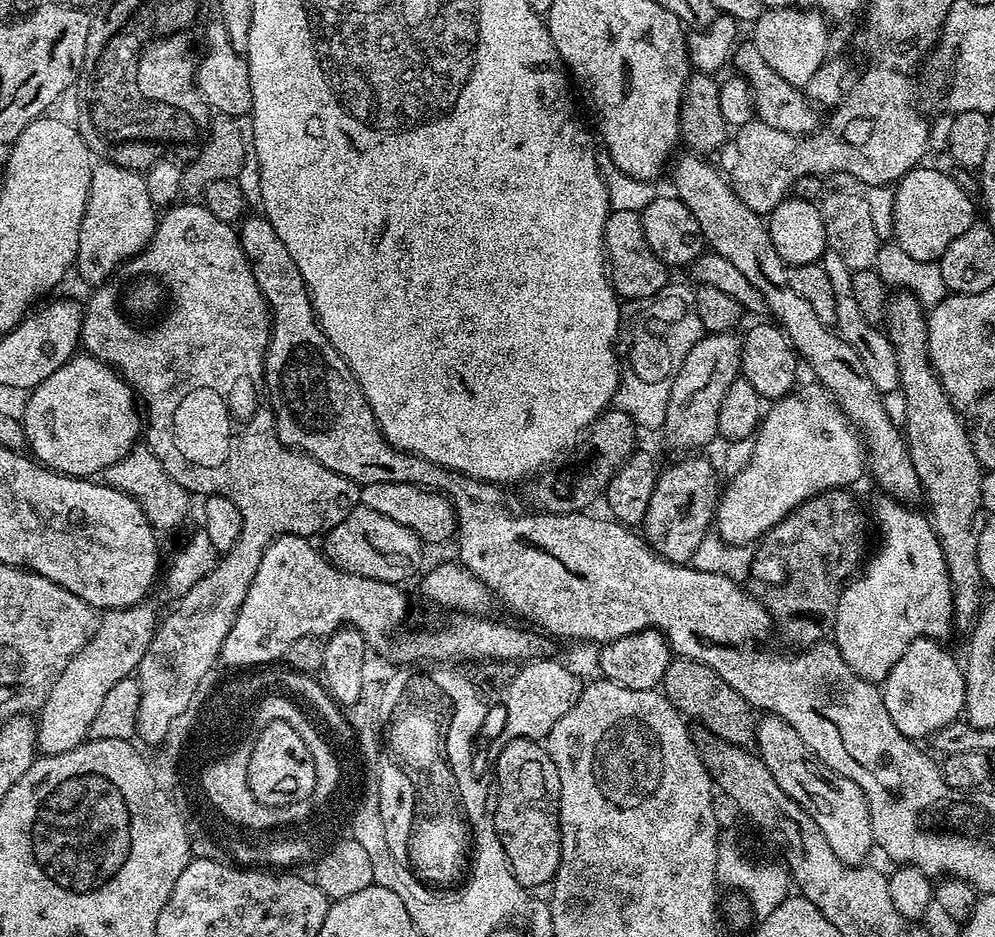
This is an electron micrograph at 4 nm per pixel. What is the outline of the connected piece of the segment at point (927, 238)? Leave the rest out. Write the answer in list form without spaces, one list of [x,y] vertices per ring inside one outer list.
[[[917,166],[911,172],[907,172],[895,185],[893,194],[893,237],[894,243],[902,248],[910,256],[920,263],[939,261],[940,255],[958,238],[958,234],[966,234],[970,226],[977,219],[978,208],[972,205],[973,197],[961,189],[954,182],[954,178],[947,171],[936,168],[924,168]]]

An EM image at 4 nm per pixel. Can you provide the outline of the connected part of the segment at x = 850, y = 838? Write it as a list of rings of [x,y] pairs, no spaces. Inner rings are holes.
[[[765,715],[756,725],[755,751],[760,761],[774,774],[774,782],[794,798],[818,822],[818,830],[826,834],[826,842],[830,842],[830,850],[842,858],[844,864],[863,865],[868,851],[873,851],[872,827],[870,826],[870,806],[866,802],[866,794],[850,782],[850,778],[842,778],[830,766],[813,756],[810,746],[798,738],[798,730],[790,726],[781,716]]]

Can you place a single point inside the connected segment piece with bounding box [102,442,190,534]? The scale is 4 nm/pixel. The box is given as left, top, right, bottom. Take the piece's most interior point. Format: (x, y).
(138, 473)

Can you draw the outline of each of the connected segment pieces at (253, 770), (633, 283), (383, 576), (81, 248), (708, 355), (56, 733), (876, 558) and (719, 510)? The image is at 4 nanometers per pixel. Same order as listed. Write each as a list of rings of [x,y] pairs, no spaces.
[[[271,720],[255,733],[248,754],[248,788],[258,803],[264,800],[282,802],[290,794],[302,794],[312,789],[316,778],[314,759],[310,756],[306,743],[302,742],[297,731],[284,720]]]
[[[616,209],[609,211],[604,227],[604,246],[606,260],[610,265],[612,287],[616,289],[617,297],[625,301],[649,299],[669,283],[669,265],[663,264],[654,254],[654,250],[650,250],[650,244],[646,242],[646,236],[642,230],[639,212]]]
[[[357,506],[327,532],[323,551],[329,560],[343,572],[353,572],[362,578],[374,578],[382,582],[400,584],[420,564],[420,548],[422,541],[406,526],[394,522],[394,518],[386,518],[386,514],[378,514],[378,510],[370,510]]]
[[[100,162],[92,169],[90,186],[88,187],[88,202],[84,206],[82,226],[78,230],[78,250],[76,251],[75,275],[80,275],[91,286],[99,286],[111,277],[120,265],[139,252],[152,240],[158,223],[158,208],[152,203],[146,190],[144,176],[122,164]]]
[[[731,331],[704,334],[697,339],[692,349],[684,356],[684,361],[681,362],[672,377],[670,398],[664,407],[662,431],[670,447],[684,448],[680,450],[704,450],[712,439],[717,439],[720,430],[718,414],[722,410],[722,398],[726,398],[730,386],[741,375],[740,341],[741,337]]]
[[[148,603],[105,611],[101,615],[104,617],[101,620],[99,617],[95,625],[92,637],[74,658],[70,658],[66,670],[58,674],[35,721],[36,746],[43,755],[66,754],[66,750],[74,750],[89,739],[90,722],[94,722],[94,714],[98,714],[106,693],[139,669],[146,650],[150,650],[158,623],[156,608]]]
[[[887,494],[877,497],[872,512],[880,531],[880,549],[839,593],[834,609],[834,643],[854,674],[883,682],[915,640],[943,641],[944,635],[953,631],[954,617],[952,583],[931,519]]]
[[[809,382],[804,389],[801,387],[799,390],[793,391],[787,396],[783,396],[782,399],[775,401],[771,405],[772,408],[763,413],[760,427],[756,429],[756,434],[752,440],[752,457],[750,462],[745,468],[740,469],[731,477],[732,481],[727,481],[726,487],[721,491],[720,502],[716,506],[716,518],[714,521],[715,535],[719,536],[721,540],[725,540],[728,544],[743,544],[745,546],[752,546],[757,543],[761,538],[767,536],[768,531],[771,528],[775,528],[777,524],[780,524],[785,520],[788,515],[794,511],[795,508],[799,508],[801,504],[805,504],[812,497],[821,495],[829,490],[844,490],[852,484],[860,475],[865,475],[866,472],[866,449],[856,431],[855,428],[849,424],[848,419],[844,416],[844,412],[836,404],[835,398],[833,398],[826,389],[818,383]]]

